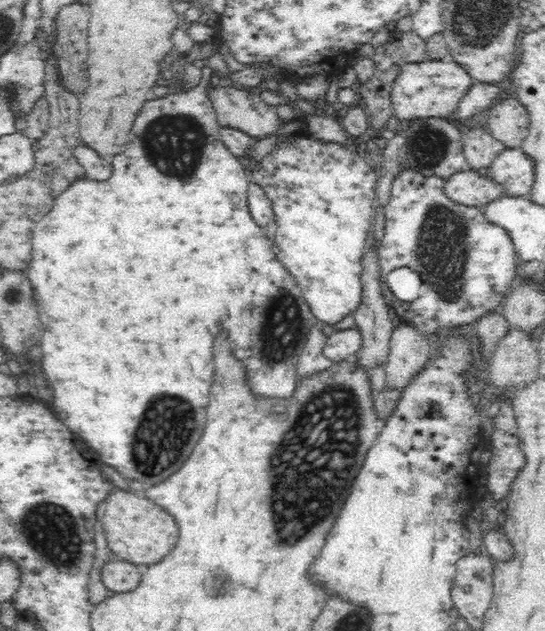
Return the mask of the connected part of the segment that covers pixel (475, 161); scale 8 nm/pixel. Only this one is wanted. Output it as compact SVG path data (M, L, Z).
M474 128L468 130L461 139L463 154L467 161L467 168L484 171L506 149L502 142L492 137L486 129Z

